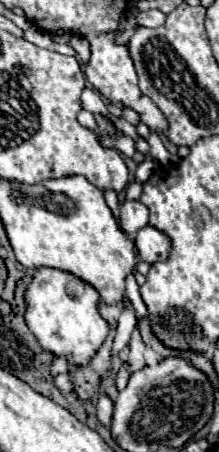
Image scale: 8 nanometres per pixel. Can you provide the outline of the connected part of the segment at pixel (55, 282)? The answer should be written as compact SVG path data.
M37 268L31 284L25 290L25 304L25 322L37 338L41 350L53 356L63 356L77 368L89 364L111 330L109 322L103 320L97 310L99 292L71 272Z

